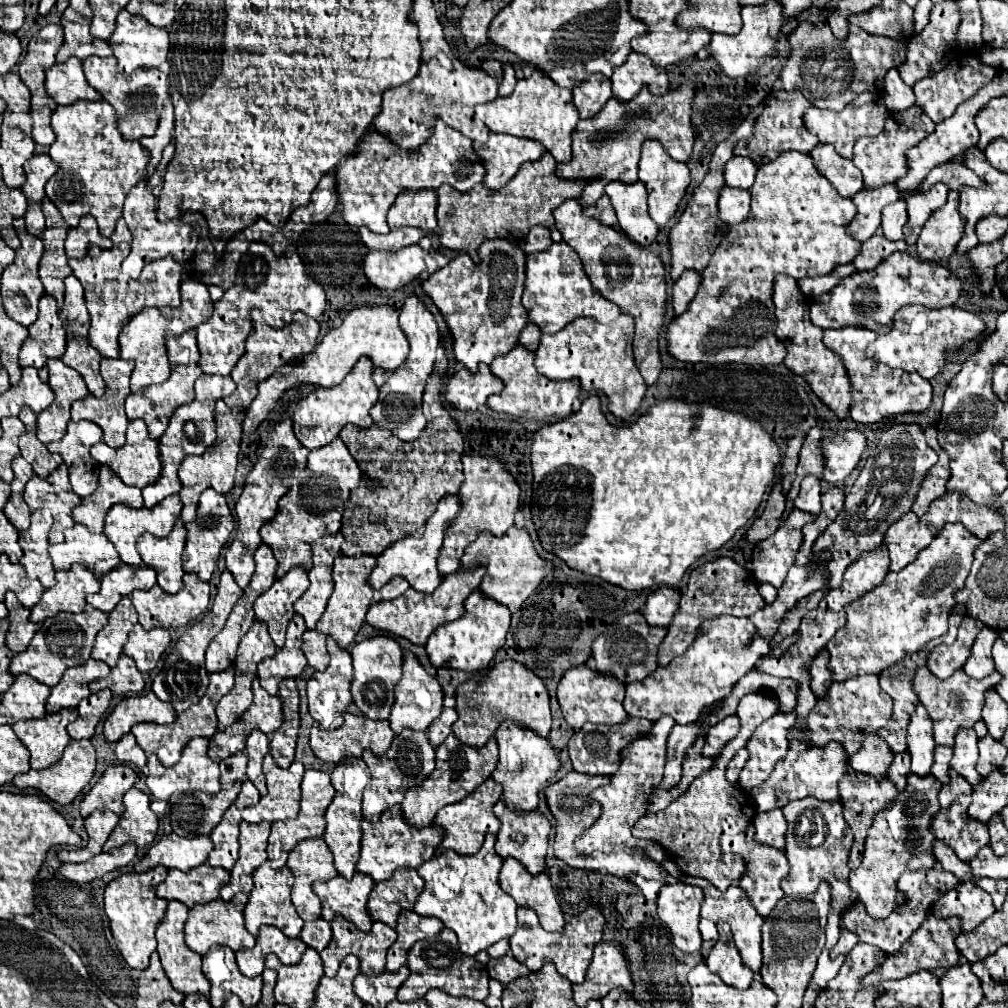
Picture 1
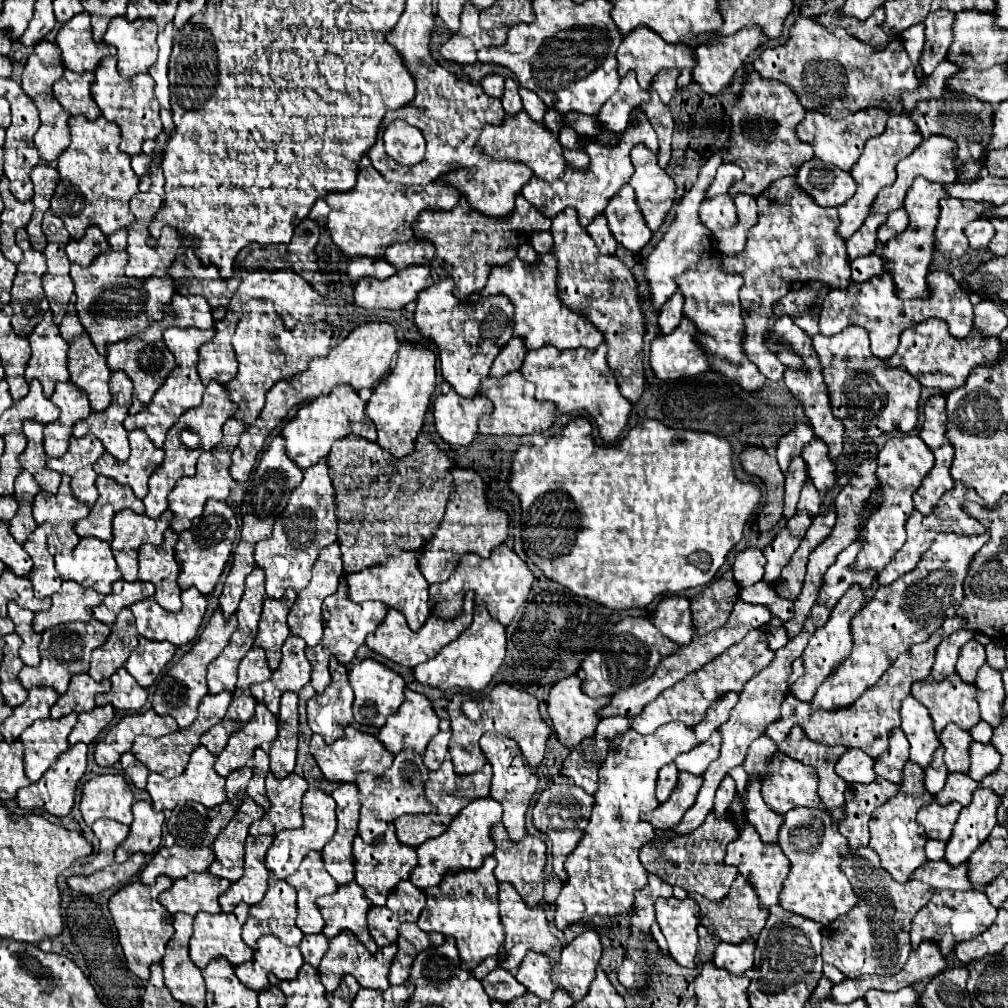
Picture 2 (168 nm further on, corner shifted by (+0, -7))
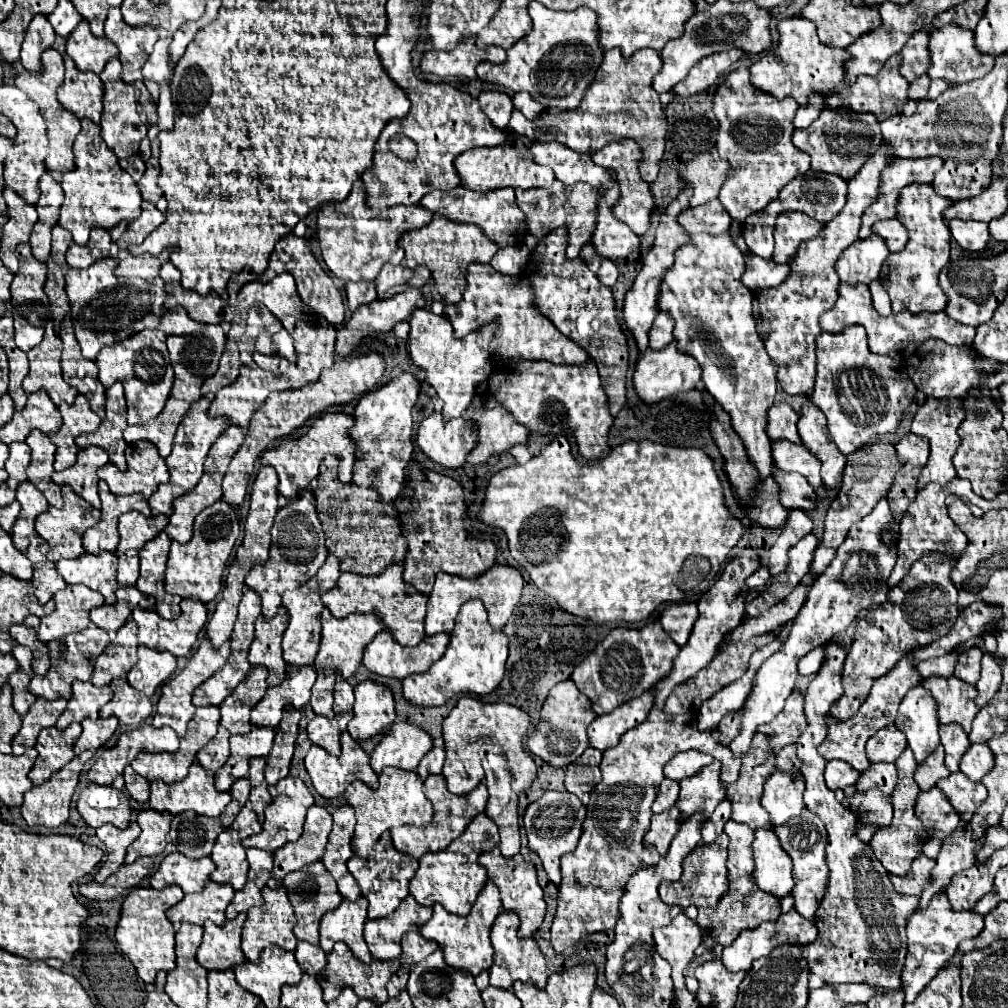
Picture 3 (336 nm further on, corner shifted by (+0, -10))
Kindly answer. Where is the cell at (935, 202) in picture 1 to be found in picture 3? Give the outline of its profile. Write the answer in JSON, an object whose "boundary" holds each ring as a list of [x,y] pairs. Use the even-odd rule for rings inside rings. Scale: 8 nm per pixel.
{"boundary":[[[914,183],[900,191],[898,219],[908,229],[910,239],[902,251],[888,255],[880,275],[880,281],[890,295],[894,313],[900,313],[904,309],[910,313],[942,311],[946,307],[946,295],[938,287],[938,273],[948,263],[952,239],[948,227],[942,221],[942,211],[946,207],[950,207],[950,199],[942,199],[932,189],[932,185]]]}

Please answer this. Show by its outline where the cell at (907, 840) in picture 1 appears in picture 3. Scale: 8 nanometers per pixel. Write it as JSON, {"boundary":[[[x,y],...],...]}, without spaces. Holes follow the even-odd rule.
{"boundary":[[[904,749],[902,755],[898,757],[896,761],[896,769],[898,769],[898,785],[892,793],[892,803],[894,803],[894,817],[892,817],[892,823],[890,827],[880,827],[872,841],[870,841],[870,847],[874,851],[874,855],[878,855],[878,859],[882,861],[882,865],[892,873],[892,875],[898,875],[898,877],[906,877],[908,871],[910,871],[910,865],[912,861],[922,853],[922,847],[924,843],[928,841],[928,833],[926,829],[922,827],[922,821],[914,815],[914,803],[918,799],[918,793],[920,793],[920,787],[918,783],[914,781],[914,771],[916,771],[918,763],[914,761],[914,755],[910,749]]]}

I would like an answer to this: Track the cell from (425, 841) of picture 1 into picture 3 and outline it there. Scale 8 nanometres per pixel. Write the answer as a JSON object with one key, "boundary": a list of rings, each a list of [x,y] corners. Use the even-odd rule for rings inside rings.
{"boundary":[[[390,845],[388,849],[384,849],[382,859],[352,855],[350,861],[348,861],[348,869],[354,875],[354,879],[358,881],[362,895],[370,901],[368,917],[380,919],[380,917],[388,917],[390,913],[394,913],[398,903],[408,895],[408,881],[414,877],[416,869],[418,869],[418,859],[410,859],[408,855],[402,855],[400,851],[396,851]]]}

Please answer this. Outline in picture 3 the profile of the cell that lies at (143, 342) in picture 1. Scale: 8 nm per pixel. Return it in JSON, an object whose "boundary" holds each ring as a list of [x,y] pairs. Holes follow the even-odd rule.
{"boundary":[[[140,333],[132,335],[130,339],[124,339],[122,343],[118,343],[118,347],[102,347],[102,351],[98,353],[96,365],[100,369],[100,383],[104,387],[110,387],[118,379],[124,383],[124,397],[128,403],[128,425],[148,423],[162,411],[174,383],[172,361],[166,355],[166,349],[156,349],[154,341],[140,341]]]}

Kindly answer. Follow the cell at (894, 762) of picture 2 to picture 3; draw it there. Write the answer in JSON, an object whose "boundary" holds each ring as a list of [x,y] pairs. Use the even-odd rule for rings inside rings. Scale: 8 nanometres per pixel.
{"boundary":[[[894,725],[878,731],[866,743],[866,755],[870,763],[894,763],[906,749],[906,737]]]}

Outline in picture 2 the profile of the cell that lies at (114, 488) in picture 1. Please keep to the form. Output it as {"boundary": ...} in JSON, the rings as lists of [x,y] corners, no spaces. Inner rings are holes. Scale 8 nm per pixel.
{"boundary":[[[104,476],[96,478],[96,490],[98,490],[98,500],[92,506],[90,516],[75,524],[75,533],[80,538],[92,536],[92,538],[110,542],[114,514],[124,508],[130,508],[136,514],[144,514],[144,504],[142,504],[142,500],[138,500],[134,496],[132,488],[116,484],[116,480],[110,480]]]}

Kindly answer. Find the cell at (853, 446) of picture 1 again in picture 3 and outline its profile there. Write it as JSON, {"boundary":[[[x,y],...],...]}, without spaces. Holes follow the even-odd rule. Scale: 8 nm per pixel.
{"boundary":[[[772,441],[772,457],[782,471],[796,471],[810,479],[808,483],[816,489],[822,485],[820,479],[820,463],[814,453],[806,451],[802,445],[794,445],[790,441]],[[778,449],[778,451],[776,451]]]}

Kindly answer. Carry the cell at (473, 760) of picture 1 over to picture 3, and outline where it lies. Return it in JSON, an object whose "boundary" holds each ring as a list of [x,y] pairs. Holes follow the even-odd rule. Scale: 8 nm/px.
{"boundary":[[[428,775],[424,781],[424,793],[434,803],[432,823],[426,827],[394,827],[390,831],[394,847],[402,853],[408,853],[410,857],[416,857],[416,859],[420,859],[428,851],[446,849],[454,839],[458,839],[458,835],[462,835],[462,831],[474,819],[474,815],[484,811],[486,801],[488,801],[488,791],[486,791],[484,783],[480,783],[476,789],[472,789],[468,795],[454,795],[446,789],[444,775]]]}

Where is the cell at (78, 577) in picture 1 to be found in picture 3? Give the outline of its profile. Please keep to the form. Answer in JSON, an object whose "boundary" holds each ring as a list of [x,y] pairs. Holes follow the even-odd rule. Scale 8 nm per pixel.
{"boundary":[[[66,585],[66,589],[54,595],[54,603],[56,603],[54,613],[42,617],[38,629],[38,639],[42,643],[62,639],[68,633],[86,629],[90,625],[88,619],[90,609],[104,605],[104,599],[102,595],[98,595],[98,591],[92,591],[90,587]]]}

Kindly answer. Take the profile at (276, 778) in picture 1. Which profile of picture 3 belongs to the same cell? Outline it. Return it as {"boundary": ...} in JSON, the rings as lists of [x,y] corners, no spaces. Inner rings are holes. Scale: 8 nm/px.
{"boundary":[[[288,775],[286,779],[282,779],[276,785],[268,787],[270,795],[272,795],[272,803],[264,809],[264,823],[262,823],[262,831],[258,835],[252,835],[248,839],[242,841],[244,847],[260,847],[266,851],[276,851],[278,847],[282,847],[288,841],[296,841],[302,835],[302,825],[304,825],[304,817],[310,805],[314,805],[314,797],[310,793],[310,789],[304,785],[302,779]]]}

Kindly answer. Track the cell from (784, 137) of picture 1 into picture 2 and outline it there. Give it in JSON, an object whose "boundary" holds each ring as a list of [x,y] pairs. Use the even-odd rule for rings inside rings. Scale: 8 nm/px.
{"boundary":[[[750,72],[744,78],[744,86],[740,90],[740,100],[736,102],[730,114],[730,142],[728,152],[732,162],[744,170],[744,178],[730,186],[730,196],[750,194],[758,198],[764,190],[770,188],[772,182],[784,176],[792,176],[804,162],[814,158],[810,144],[804,144],[796,136],[796,126],[802,120],[806,110],[786,88],[786,84],[778,84],[776,80],[766,80],[758,72]]]}

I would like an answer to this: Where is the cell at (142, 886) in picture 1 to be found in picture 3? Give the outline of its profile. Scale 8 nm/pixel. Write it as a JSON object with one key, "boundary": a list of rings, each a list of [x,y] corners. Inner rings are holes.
{"boundary":[[[136,887],[126,895],[122,903],[122,913],[116,927],[116,941],[122,953],[128,955],[144,983],[154,983],[158,971],[170,971],[176,967],[174,927],[166,919],[166,909],[170,909],[182,897],[184,893],[180,887],[166,887],[160,891],[152,887]]]}

